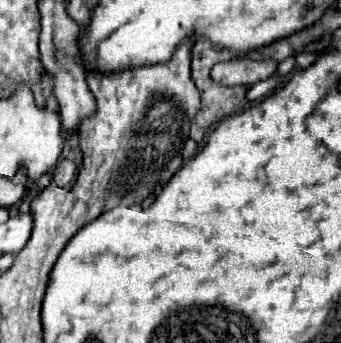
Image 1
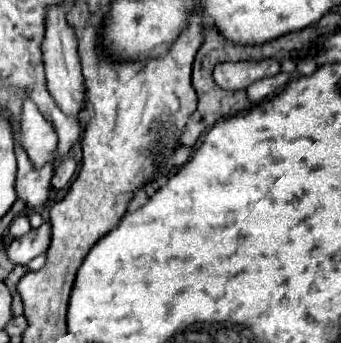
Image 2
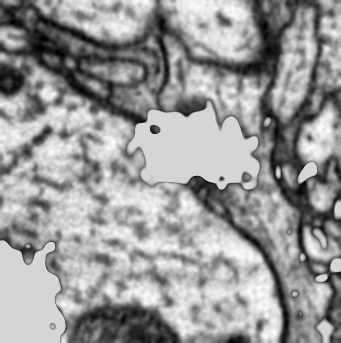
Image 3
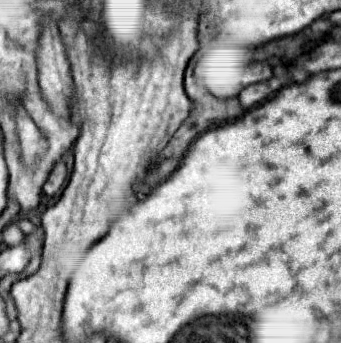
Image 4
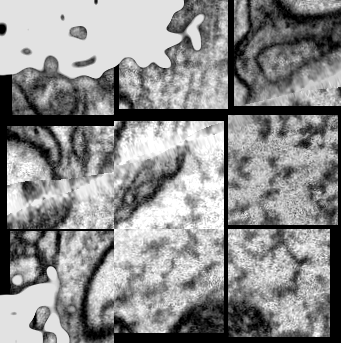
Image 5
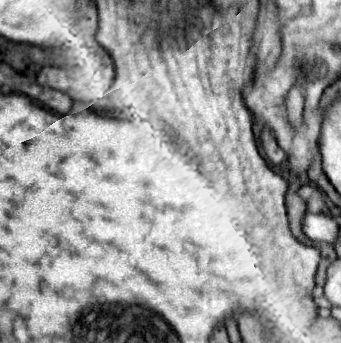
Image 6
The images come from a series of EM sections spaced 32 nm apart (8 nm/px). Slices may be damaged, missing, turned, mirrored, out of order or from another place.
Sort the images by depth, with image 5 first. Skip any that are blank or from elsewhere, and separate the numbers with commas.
5, 6, 4, 2, 3, 1

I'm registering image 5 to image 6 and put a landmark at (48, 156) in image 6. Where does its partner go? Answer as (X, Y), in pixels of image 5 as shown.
(284, 158)

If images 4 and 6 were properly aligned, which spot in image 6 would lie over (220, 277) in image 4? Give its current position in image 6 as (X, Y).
(120, 268)

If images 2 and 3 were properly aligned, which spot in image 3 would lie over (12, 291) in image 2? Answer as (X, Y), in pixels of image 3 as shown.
(338, 294)

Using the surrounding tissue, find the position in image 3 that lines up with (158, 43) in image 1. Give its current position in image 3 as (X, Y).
(200, 45)

